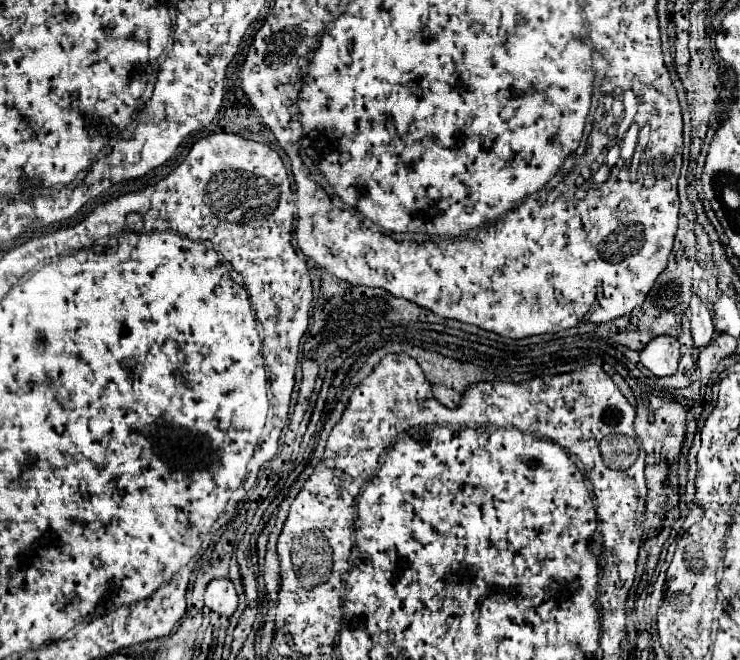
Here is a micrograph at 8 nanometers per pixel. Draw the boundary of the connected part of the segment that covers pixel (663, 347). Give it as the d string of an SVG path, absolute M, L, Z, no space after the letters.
M671 336L653 338L641 352L641 364L655 376L671 376L679 364L679 342Z

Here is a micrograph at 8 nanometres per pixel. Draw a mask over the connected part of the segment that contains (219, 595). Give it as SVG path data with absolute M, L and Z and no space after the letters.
M219 578L219 580L209 582L209 586L205 590L205 604L211 612L229 620L237 612L237 604L239 604L239 598L237 598L237 592L235 592L231 580Z

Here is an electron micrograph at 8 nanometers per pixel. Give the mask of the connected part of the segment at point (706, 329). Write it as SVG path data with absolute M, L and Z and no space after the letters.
M695 292L691 296L691 332L693 332L693 340L697 348L707 346L715 332L711 312L707 310L705 302Z

